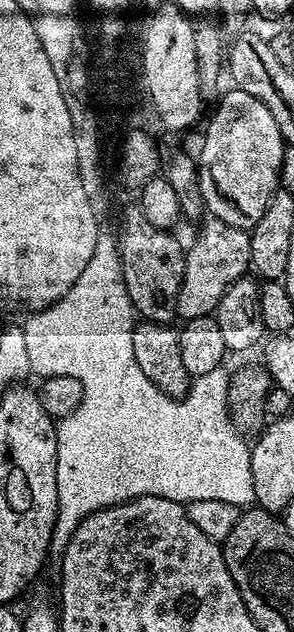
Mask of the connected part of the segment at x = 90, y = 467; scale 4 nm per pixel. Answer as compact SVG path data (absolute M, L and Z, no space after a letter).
M105 228L98 229L95 244L95 252L83 268L83 273L71 286L71 290L63 295L55 303L48 307L38 309L29 315L27 322L22 325L25 334L25 345L32 373L39 378L69 377L78 379L83 386L84 396L81 405L72 414L64 417L57 424L57 526L53 534L53 544L58 549L64 550L69 539L75 534L75 530L93 512L104 508L114 508L116 504L127 504L131 500L139 500L143 496L155 498L167 498L176 504L188 506L191 502L227 502L238 506L249 506L254 503L253 483L251 482L251 448L239 431L229 410L229 382L231 372L228 367L222 366L211 370L211 374L203 374L192 381L191 387L184 396L178 398L169 396L152 384L150 378L144 375L140 369L133 351L133 332L137 325L137 315L133 309L130 295L127 294L126 284L122 280L121 256L117 250L116 235Z

